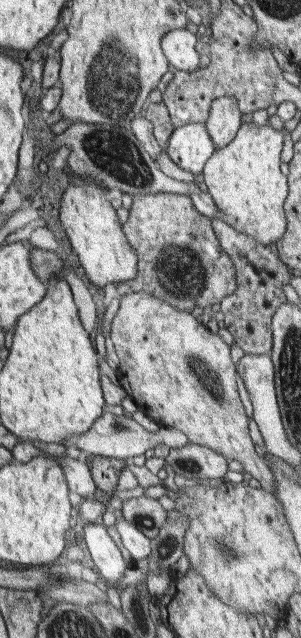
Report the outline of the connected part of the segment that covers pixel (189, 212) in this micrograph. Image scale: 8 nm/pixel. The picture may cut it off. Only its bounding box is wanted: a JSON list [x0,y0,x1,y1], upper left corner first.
[115,193,236,312]

